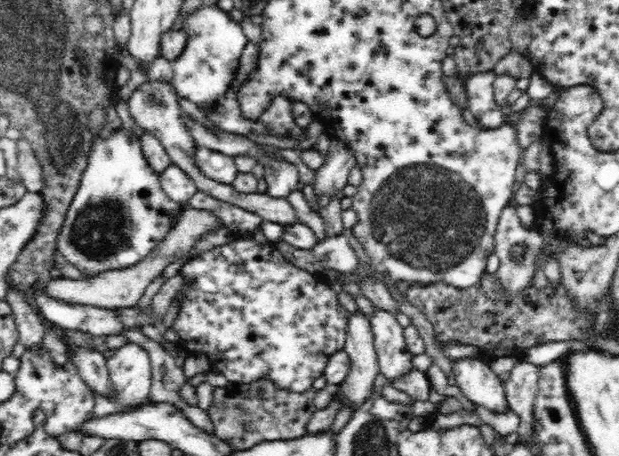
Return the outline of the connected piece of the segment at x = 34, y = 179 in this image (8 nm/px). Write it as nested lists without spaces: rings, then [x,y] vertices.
[[[26,138],[16,140],[18,175],[28,192],[40,193],[43,188],[42,167]]]

